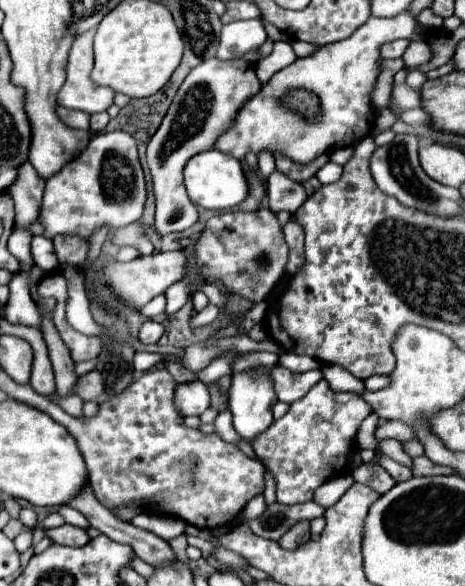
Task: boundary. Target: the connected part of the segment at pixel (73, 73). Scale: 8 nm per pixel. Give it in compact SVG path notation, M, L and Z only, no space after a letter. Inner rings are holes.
M95 30L81 34L69 52L67 62L67 82L63 84L57 102L63 108L83 110L87 114L103 112L113 104L115 92L111 88L93 84L93 36Z

